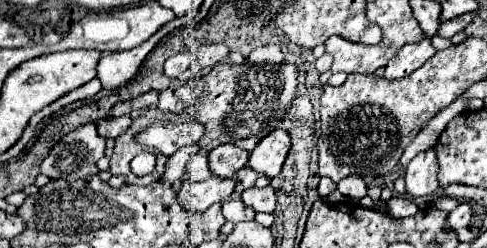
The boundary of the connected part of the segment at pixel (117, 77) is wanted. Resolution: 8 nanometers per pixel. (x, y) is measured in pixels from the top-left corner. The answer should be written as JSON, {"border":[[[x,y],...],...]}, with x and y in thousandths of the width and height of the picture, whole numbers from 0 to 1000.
{"border":[[[363,69],[351,93],[335,101],[331,125],[322,125],[306,165],[290,173],[285,190],[269,198],[269,206],[240,206],[240,214],[211,214],[199,262],[199,302],[211,335],[216,359],[240,359],[253,335],[261,335],[285,278],[290,246],[306,222],[306,206],[351,125],[376,109],[384,85],[392,85],[392,69]]]}

